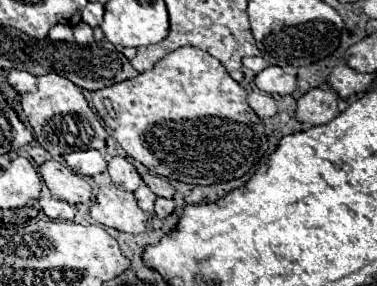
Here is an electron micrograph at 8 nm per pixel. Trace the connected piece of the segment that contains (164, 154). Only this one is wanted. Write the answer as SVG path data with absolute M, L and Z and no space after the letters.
M180 47L162 57L150 71L138 73L134 79L110 85L92 93L110 135L122 145L128 157L140 161L150 173L194 185L212 185L242 177L254 167L268 149L262 119L250 109L246 89L236 83L218 59L196 47Z

